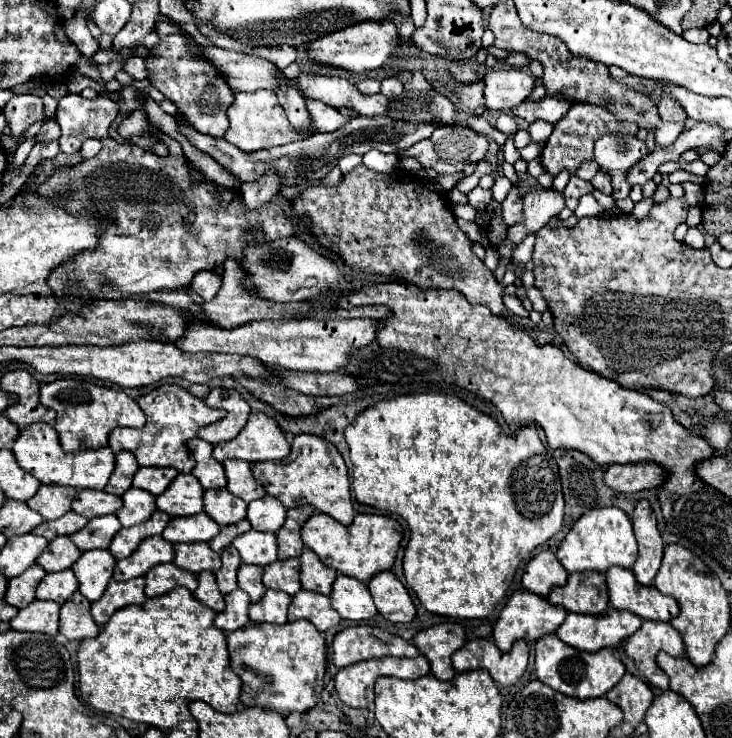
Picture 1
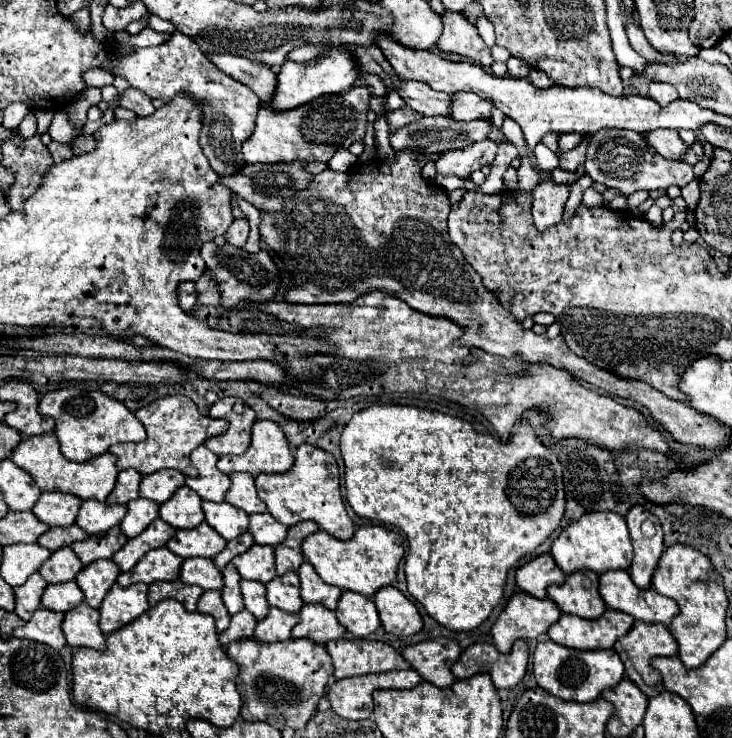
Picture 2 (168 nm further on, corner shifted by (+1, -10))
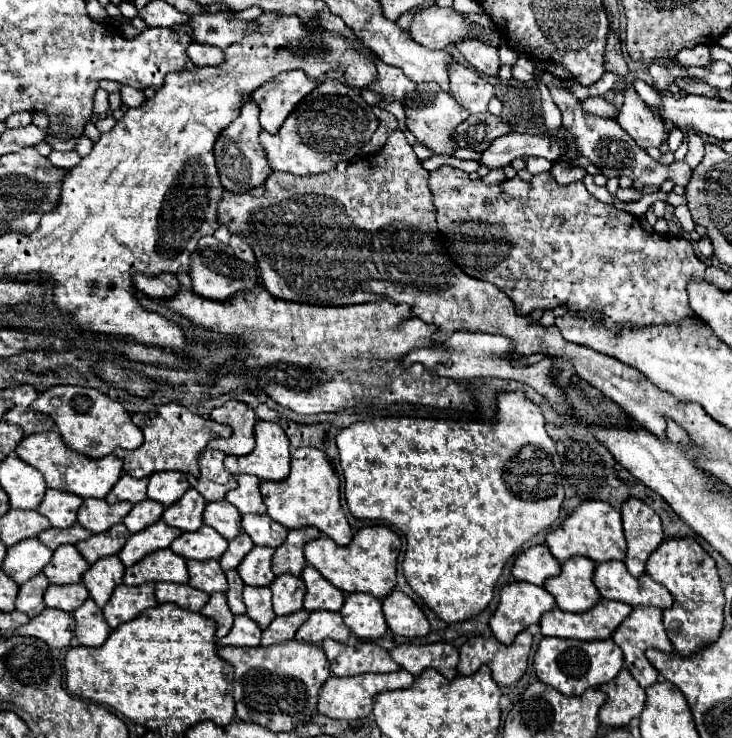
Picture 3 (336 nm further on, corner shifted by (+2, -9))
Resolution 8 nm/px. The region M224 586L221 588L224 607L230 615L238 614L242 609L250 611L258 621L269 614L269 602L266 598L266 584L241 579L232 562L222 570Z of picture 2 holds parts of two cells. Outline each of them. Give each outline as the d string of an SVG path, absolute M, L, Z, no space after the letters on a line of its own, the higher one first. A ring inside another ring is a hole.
M229 562L222 570L224 586L221 588L224 607L227 608L230 615L238 614L245 609L244 600L240 591L241 576L235 570L232 562Z
M242 579L240 581L240 591L247 611L250 611L258 621L267 617L270 605L266 598L266 584Z

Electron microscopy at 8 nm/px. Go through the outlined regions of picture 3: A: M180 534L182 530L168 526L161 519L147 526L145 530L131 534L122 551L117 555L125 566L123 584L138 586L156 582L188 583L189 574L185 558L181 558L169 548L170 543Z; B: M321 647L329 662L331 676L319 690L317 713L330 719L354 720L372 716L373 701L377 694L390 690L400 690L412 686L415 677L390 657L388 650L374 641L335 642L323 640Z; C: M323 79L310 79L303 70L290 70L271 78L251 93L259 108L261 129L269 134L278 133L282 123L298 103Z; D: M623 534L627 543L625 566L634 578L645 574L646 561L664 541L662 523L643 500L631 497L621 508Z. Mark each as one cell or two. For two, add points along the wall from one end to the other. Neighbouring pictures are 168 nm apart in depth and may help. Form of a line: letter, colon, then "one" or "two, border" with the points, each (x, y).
A: two, border (168, 548), (156, 549), (125, 567)
B: two, border (400, 669), (391, 672), (365, 672), (346, 676), (331, 675)
C: one
D: one

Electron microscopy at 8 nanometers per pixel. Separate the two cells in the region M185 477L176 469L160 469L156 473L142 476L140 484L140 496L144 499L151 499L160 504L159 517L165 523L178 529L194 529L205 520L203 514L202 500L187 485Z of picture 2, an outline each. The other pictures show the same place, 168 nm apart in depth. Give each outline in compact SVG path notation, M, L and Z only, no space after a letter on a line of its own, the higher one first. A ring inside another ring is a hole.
M160 469L156 473L142 476L140 496L158 504L166 503L180 487L185 485L185 477L176 469Z
M187 485L180 487L171 499L160 504L159 517L178 529L194 529L205 520L202 500Z

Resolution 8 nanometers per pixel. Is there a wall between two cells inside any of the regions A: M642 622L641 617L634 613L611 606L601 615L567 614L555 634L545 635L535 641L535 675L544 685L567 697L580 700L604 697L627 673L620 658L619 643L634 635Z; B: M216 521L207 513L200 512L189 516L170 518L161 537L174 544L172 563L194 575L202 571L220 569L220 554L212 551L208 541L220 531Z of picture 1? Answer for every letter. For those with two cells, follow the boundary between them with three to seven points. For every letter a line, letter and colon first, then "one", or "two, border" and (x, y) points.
A: two, border (555, 633), (571, 646), (588, 652), (595, 652), (605, 646), (617, 647)
B: two, border (206, 542), (176, 542), (174, 544)

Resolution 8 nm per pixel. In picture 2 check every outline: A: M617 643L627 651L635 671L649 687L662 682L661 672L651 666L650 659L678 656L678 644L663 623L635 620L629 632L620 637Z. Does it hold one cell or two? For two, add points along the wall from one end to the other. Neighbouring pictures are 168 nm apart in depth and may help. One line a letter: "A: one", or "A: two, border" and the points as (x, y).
A: one

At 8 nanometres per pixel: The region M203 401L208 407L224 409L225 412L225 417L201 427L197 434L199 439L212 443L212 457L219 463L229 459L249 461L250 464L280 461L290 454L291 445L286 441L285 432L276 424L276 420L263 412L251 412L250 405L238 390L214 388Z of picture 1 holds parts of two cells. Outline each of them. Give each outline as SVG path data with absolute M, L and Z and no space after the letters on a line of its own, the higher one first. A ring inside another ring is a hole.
M214 388L203 400L208 407L224 409L225 417L198 430L197 437L212 445L236 438L245 427L251 413L240 392L234 389Z
M251 412L236 438L213 446L212 457L219 463L229 459L249 461L250 464L284 460L291 450L284 433L276 420L266 413Z

